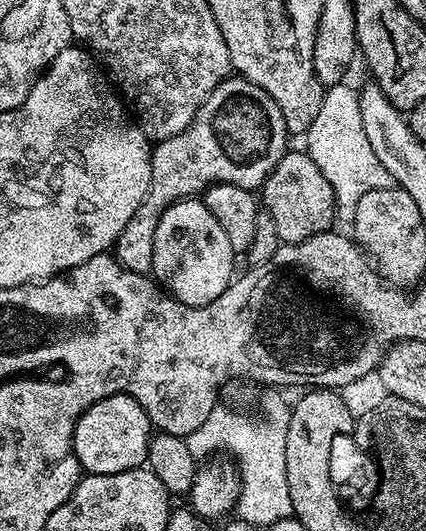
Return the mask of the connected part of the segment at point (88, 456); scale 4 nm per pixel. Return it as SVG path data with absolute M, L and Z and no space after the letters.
M114 393L93 403L77 419L73 447L80 470L90 475L113 475L140 468L147 460L147 448L153 436L151 414L146 413L129 395Z

